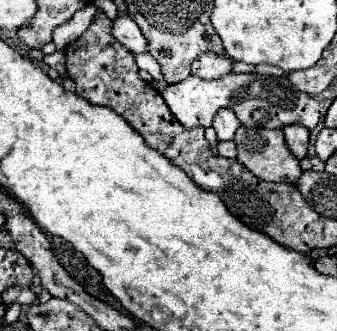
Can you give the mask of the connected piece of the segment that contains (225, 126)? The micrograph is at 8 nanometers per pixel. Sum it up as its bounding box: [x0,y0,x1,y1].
[213,109,239,141]

